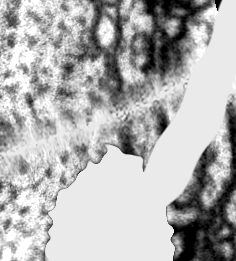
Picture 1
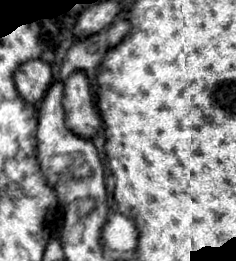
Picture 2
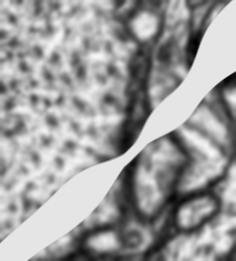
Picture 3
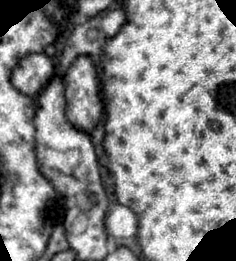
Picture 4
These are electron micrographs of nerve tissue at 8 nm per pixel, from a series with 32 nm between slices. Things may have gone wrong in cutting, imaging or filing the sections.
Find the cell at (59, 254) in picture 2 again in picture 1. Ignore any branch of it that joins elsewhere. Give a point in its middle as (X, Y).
(167, 23)

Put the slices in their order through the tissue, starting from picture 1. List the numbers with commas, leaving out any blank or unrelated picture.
1, 2, 4, 3

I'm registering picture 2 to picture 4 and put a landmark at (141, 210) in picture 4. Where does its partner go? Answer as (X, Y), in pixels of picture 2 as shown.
(142, 220)

